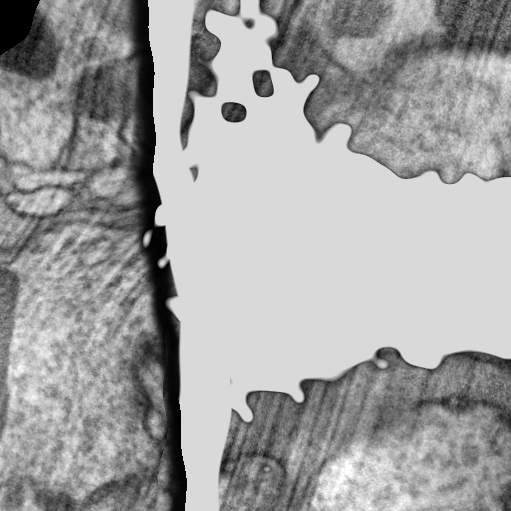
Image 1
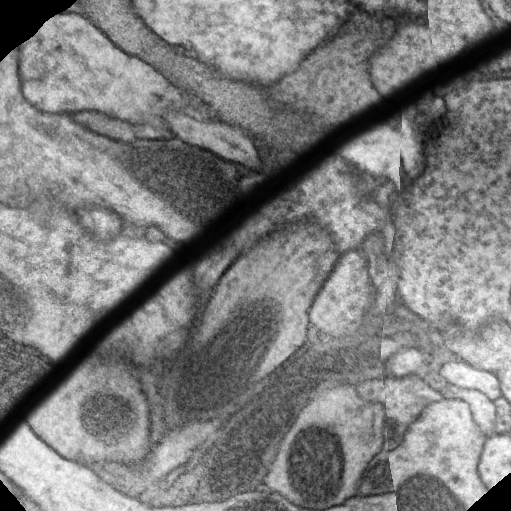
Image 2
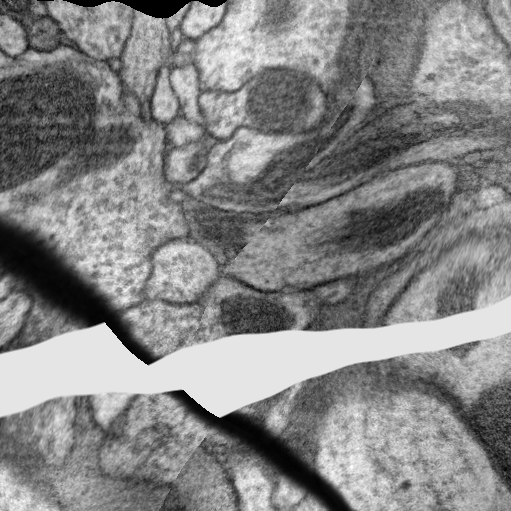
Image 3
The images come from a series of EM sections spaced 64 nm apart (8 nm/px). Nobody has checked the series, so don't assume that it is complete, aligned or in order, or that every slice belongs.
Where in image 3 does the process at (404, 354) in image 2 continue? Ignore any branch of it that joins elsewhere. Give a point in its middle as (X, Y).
(179, 132)

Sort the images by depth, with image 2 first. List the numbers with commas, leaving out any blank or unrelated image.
2, 1, 3

